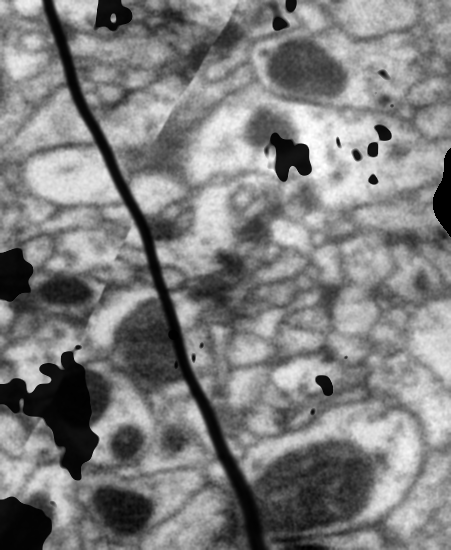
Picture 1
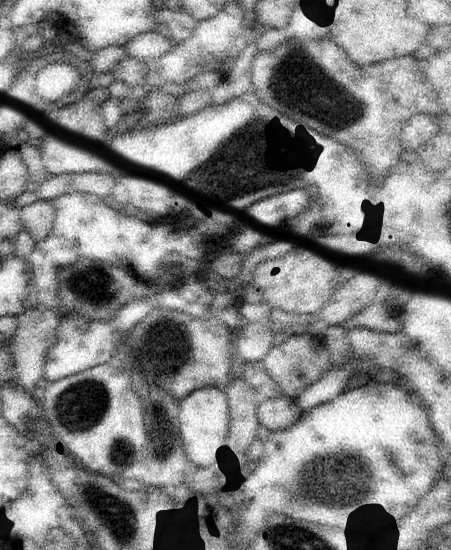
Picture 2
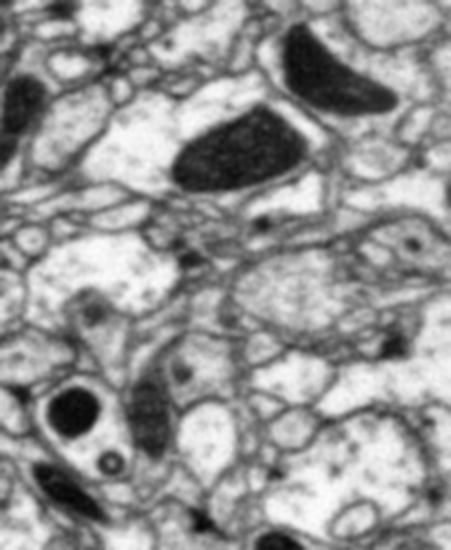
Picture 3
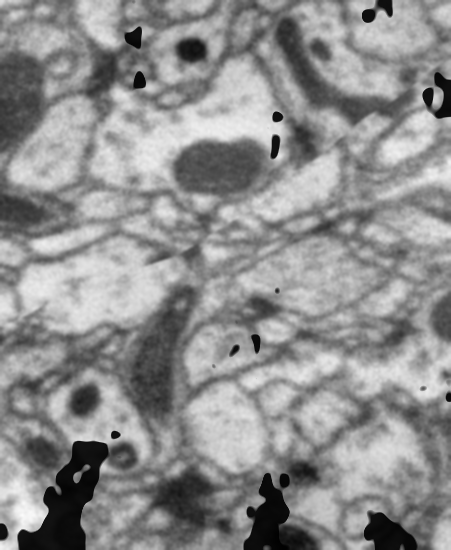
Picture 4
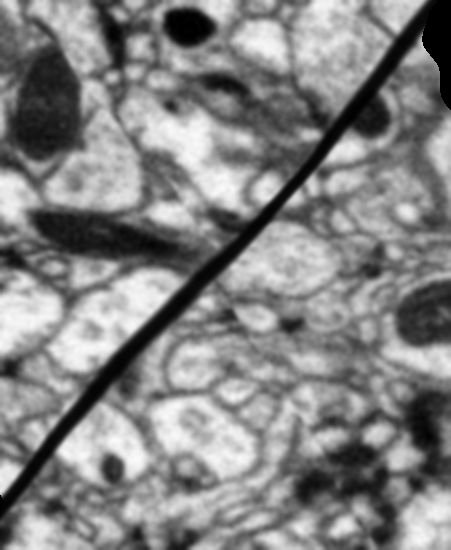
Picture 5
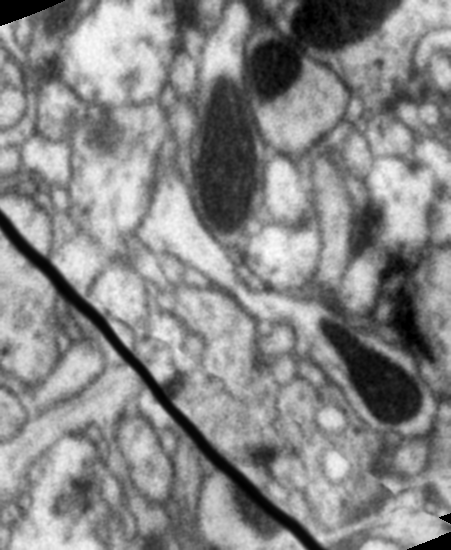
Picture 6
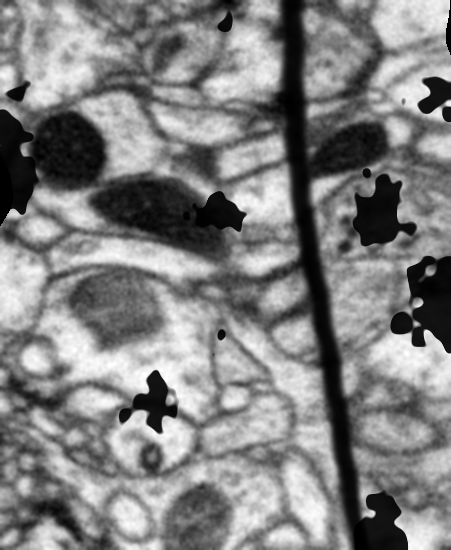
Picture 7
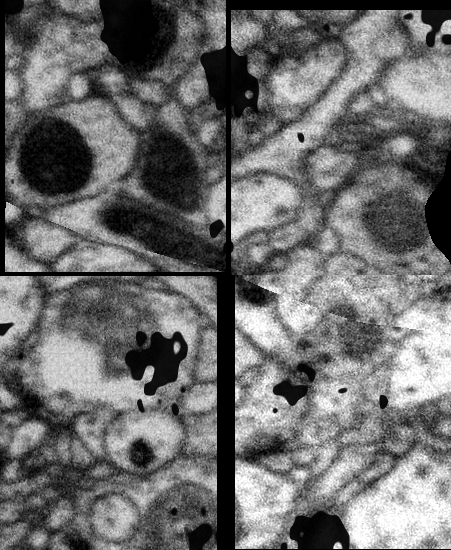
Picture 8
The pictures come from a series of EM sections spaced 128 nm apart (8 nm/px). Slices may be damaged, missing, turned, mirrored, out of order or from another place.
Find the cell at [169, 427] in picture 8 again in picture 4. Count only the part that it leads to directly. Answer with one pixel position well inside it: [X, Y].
[92, 410]

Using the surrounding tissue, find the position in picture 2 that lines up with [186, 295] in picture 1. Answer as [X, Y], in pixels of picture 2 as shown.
[198, 283]

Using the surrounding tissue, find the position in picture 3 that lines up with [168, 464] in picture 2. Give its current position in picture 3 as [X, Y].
[158, 476]

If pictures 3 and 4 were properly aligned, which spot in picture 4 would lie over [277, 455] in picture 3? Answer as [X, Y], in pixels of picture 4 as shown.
[295, 445]

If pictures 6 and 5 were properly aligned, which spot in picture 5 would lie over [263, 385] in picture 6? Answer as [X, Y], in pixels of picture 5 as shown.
[339, 238]

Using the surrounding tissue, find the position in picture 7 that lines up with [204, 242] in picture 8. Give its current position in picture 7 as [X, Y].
[235, 249]

